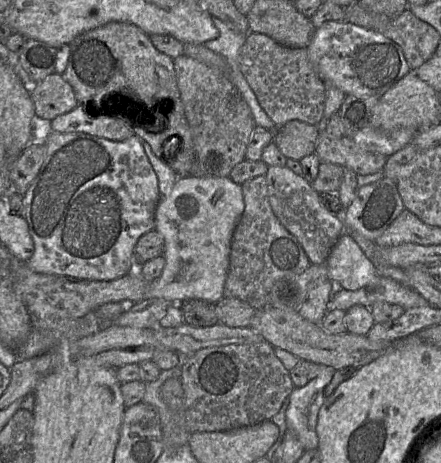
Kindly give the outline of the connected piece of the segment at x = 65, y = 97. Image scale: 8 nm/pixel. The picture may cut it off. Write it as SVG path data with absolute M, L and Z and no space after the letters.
M55 72L32 84L30 96L35 115L45 120L53 120L79 105L72 86L64 79L63 74Z

